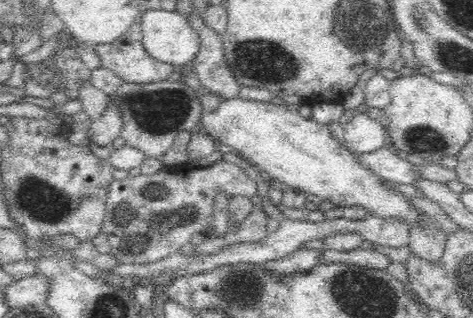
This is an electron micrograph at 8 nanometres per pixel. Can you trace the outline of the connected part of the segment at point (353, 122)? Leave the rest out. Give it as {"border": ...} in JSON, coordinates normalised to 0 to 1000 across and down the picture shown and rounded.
{"border":[[[746,352],[725,377],[725,456],[744,481],[791,478],[820,453],[812,399],[774,355]]]}

